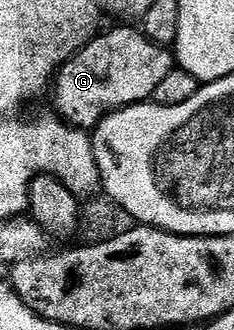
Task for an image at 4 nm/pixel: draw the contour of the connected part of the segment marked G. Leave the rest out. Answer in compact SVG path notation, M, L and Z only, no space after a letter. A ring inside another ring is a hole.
M141 28L99 32L58 68L52 82L53 112L76 129L93 131L109 113L149 102L156 86L174 68L175 54L165 45L152 43L152 39L142 34Z

